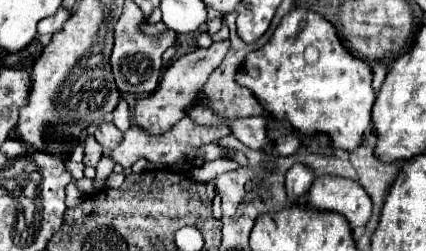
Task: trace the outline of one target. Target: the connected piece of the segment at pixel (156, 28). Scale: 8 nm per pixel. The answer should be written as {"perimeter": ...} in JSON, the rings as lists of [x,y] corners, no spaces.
{"perimeter":[[[142,22],[138,28],[140,28],[140,32],[142,32],[144,36],[152,36],[152,38],[160,38],[160,36],[166,32],[164,22],[158,22],[158,24],[148,24],[148,22]]]}

